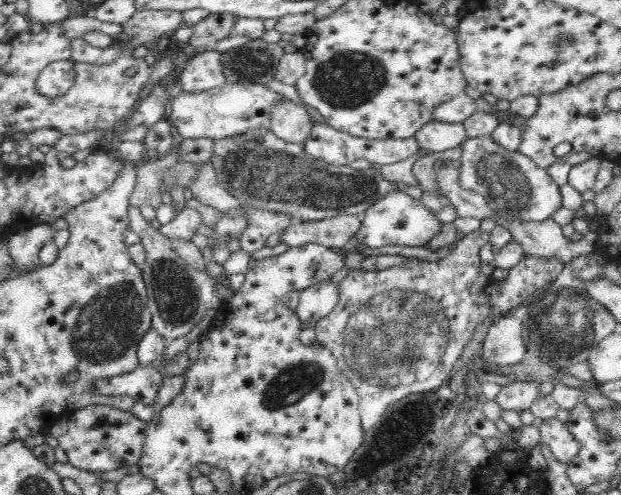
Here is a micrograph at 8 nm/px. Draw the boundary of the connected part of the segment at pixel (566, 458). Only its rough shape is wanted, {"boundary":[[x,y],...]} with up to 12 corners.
{"boundary":[[553,417],[538,429],[559,463],[571,463],[581,444]]}

